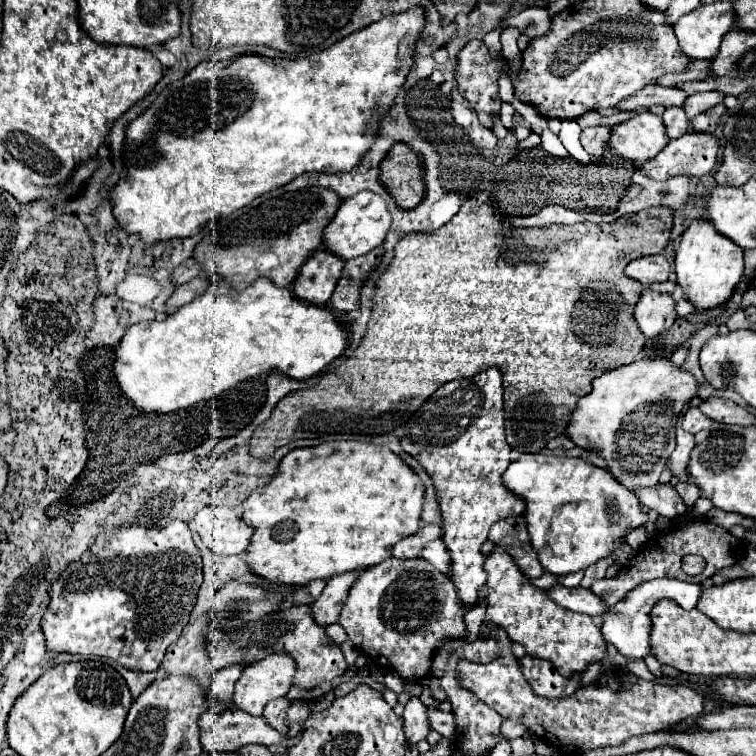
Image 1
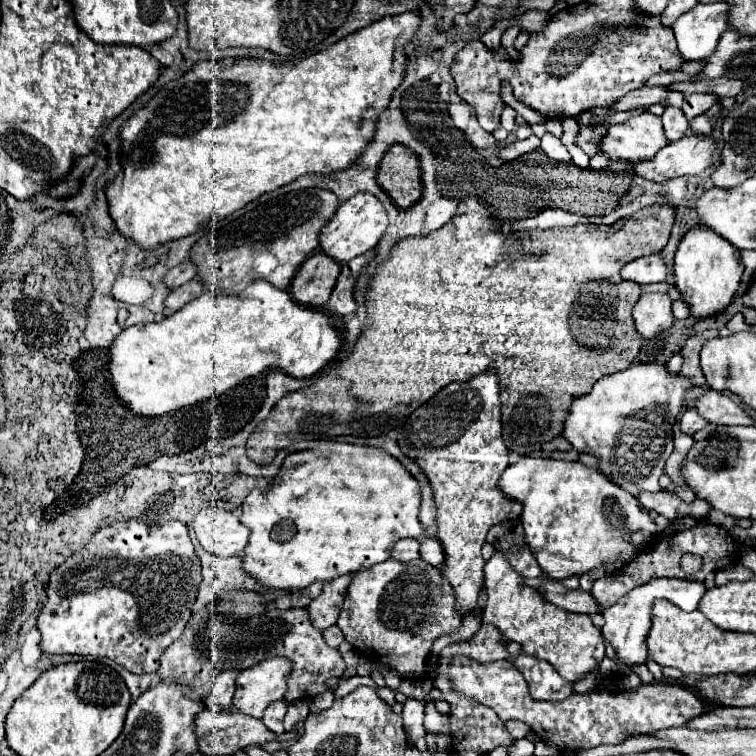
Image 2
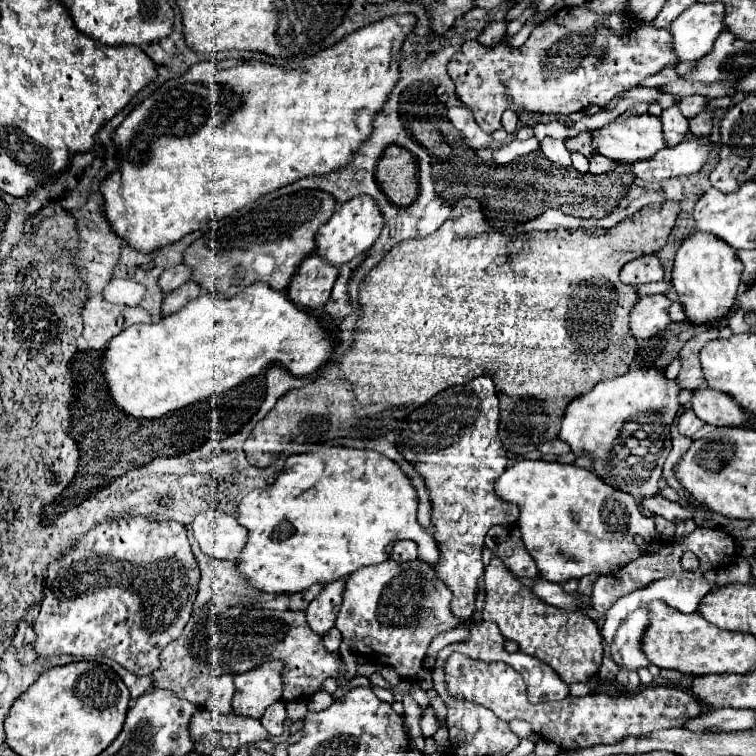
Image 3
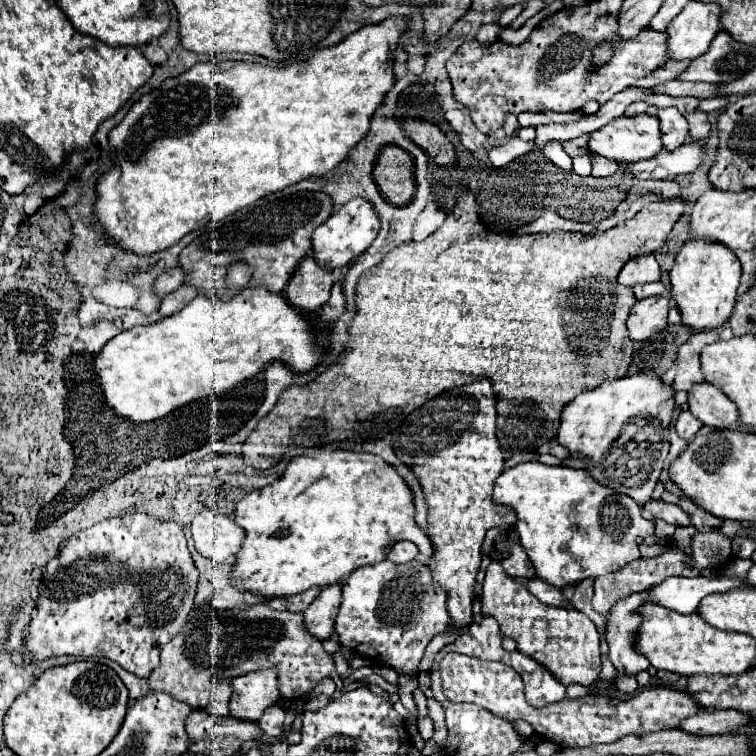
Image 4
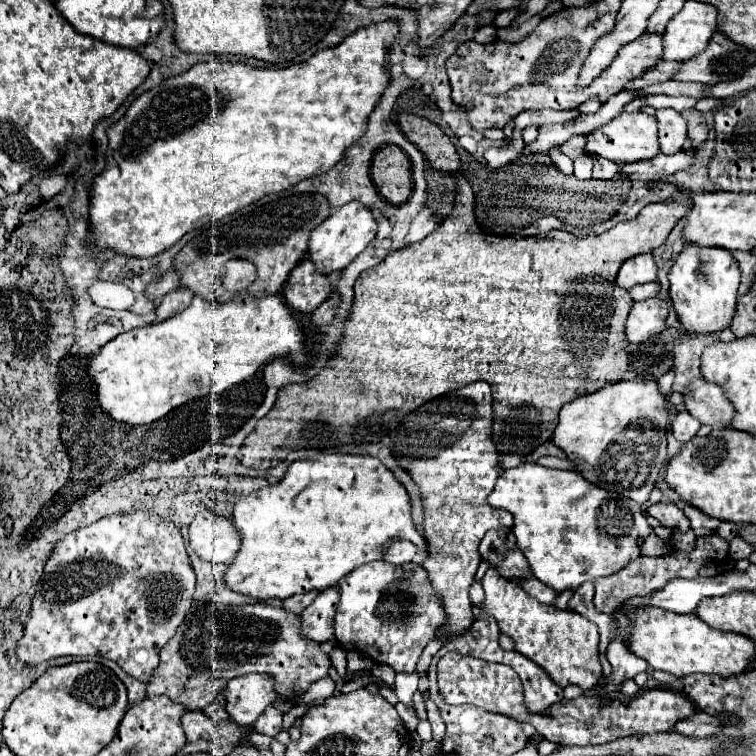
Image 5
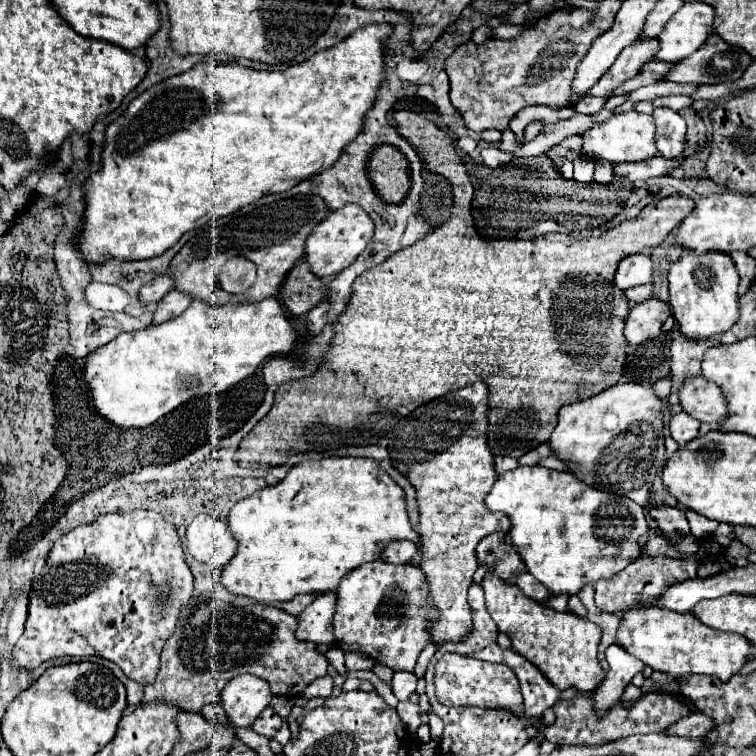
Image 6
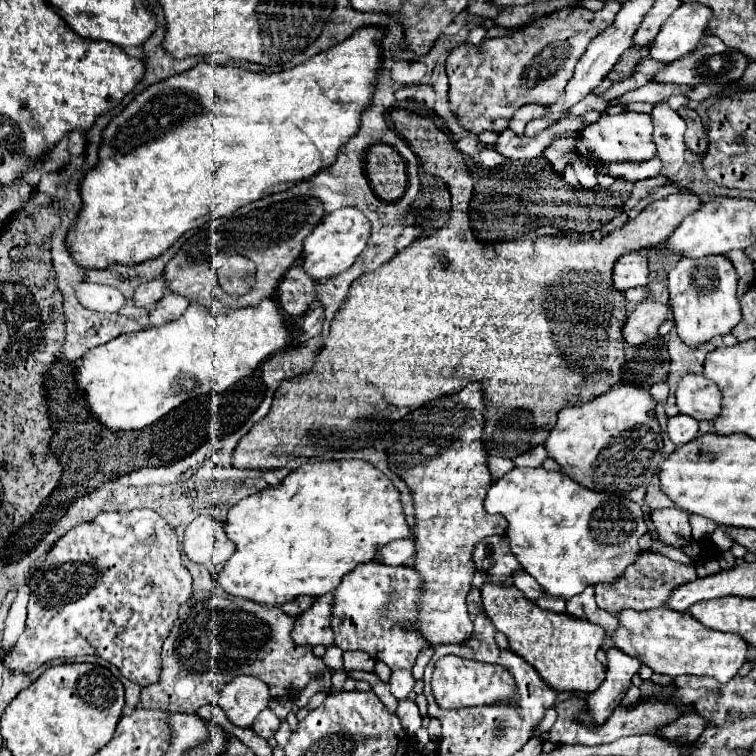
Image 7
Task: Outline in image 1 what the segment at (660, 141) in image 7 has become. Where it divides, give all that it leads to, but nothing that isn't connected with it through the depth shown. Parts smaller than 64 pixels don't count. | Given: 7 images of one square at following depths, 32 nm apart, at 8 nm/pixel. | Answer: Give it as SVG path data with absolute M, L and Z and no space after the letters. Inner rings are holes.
M666 108L666 112L662 114L662 120L664 120L666 134L670 140L680 138L688 130L688 118L682 108Z

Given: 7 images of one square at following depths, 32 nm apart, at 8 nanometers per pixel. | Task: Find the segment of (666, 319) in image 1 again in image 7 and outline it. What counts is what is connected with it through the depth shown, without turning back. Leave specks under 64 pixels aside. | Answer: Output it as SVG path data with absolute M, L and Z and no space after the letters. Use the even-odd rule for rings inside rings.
M644 300L640 302L632 314L628 316L622 334L624 342L630 346L640 346L652 338L656 338L658 328L666 322L668 306L654 302L654 300Z

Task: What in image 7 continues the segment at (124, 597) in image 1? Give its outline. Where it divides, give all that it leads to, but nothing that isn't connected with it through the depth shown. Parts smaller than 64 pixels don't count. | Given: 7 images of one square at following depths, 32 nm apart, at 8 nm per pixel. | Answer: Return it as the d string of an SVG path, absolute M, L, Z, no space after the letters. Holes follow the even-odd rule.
M132 510L132 512L102 512L98 514L92 522L82 522L78 526L74 526L70 532L66 532L56 544L54 548L48 552L44 564L40 570L36 570L30 576L30 602L28 602L28 618L26 618L26 630L22 632L22 636L18 638L16 646L2 658L2 664L12 670L12 672L34 672L36 668L40 668L44 662L50 662L54 658L74 658L74 656L100 656L106 662L114 664L124 678L128 678L130 682L136 682L140 686L150 686L156 684L160 678L160 670L162 670L162 662L160 662L160 650L162 650L162 642L164 638L170 634L170 626L174 626L174 614L178 612L178 606L182 602L186 602L192 596L192 576L190 572L182 566L182 554L178 548L178 540L174 530L168 526L168 522L164 518L160 518L156 512L152 510Z

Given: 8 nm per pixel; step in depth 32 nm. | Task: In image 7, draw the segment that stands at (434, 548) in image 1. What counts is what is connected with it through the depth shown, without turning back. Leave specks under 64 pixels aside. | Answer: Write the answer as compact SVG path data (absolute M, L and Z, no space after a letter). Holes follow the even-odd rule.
M364 460L308 462L288 474L280 486L268 486L236 502L224 522L226 536L236 544L236 552L216 574L216 584L230 596L240 596L264 606L278 606L298 596L320 598L334 592L342 576L362 562L374 560L380 546L396 538L412 538L412 530L402 514L402 502L392 482Z

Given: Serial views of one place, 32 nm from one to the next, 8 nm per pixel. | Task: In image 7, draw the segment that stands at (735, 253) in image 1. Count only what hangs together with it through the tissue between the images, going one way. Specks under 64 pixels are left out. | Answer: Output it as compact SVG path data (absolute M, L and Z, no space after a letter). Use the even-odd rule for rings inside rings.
M726 256L710 258L682 258L674 270L668 274L668 292L670 308L674 314L674 326L678 338L692 346L700 348L716 336L726 336L740 322L740 302L736 296L736 270Z

